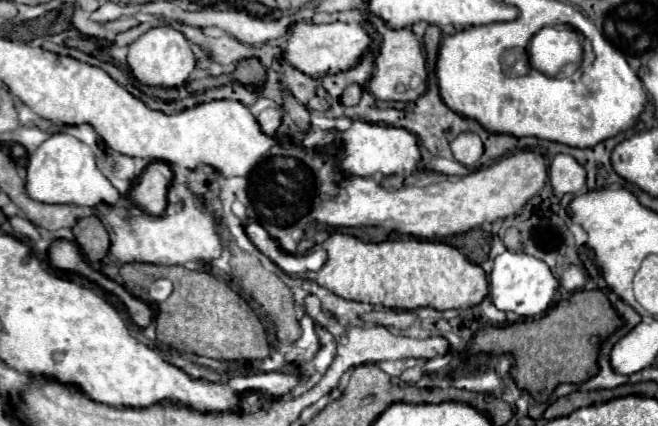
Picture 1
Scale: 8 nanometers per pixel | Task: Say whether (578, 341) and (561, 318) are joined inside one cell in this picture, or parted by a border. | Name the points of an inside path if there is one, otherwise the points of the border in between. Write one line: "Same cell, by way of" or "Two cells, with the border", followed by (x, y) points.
Same cell, by way of (570, 330)

